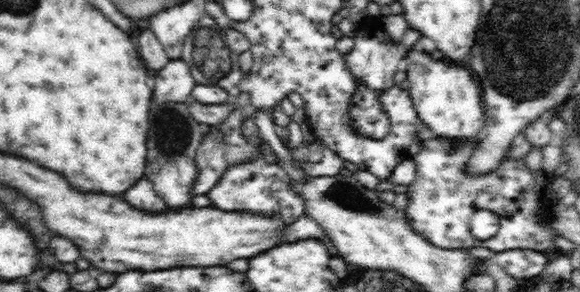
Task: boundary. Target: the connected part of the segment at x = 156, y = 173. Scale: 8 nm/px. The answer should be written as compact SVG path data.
M187 102L152 104L144 175L150 179L154 190L165 201L168 209L193 207L192 185L198 179L195 155L207 131L208 128L190 114Z

